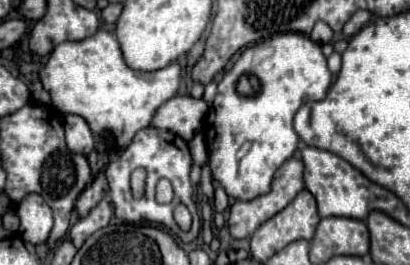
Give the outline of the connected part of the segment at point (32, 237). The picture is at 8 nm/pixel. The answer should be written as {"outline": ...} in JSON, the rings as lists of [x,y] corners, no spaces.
{"outline":[[[27,195],[17,207],[21,227],[19,235],[27,243],[45,243],[53,229],[53,213],[51,207],[39,195]]]}

